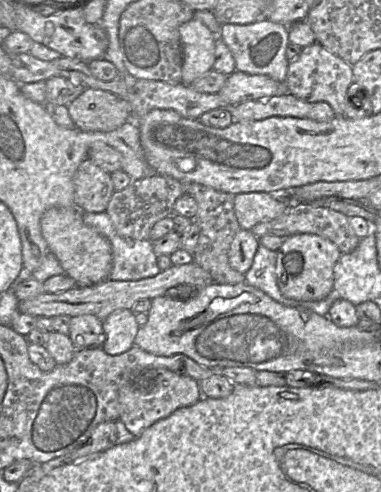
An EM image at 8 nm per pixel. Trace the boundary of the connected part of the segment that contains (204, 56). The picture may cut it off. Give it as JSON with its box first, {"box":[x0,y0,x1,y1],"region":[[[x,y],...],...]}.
{"box":[179,18,216,85],"region":[[[192,18],[179,27],[182,44],[181,83],[190,85],[212,69],[216,35],[201,21]]]}

